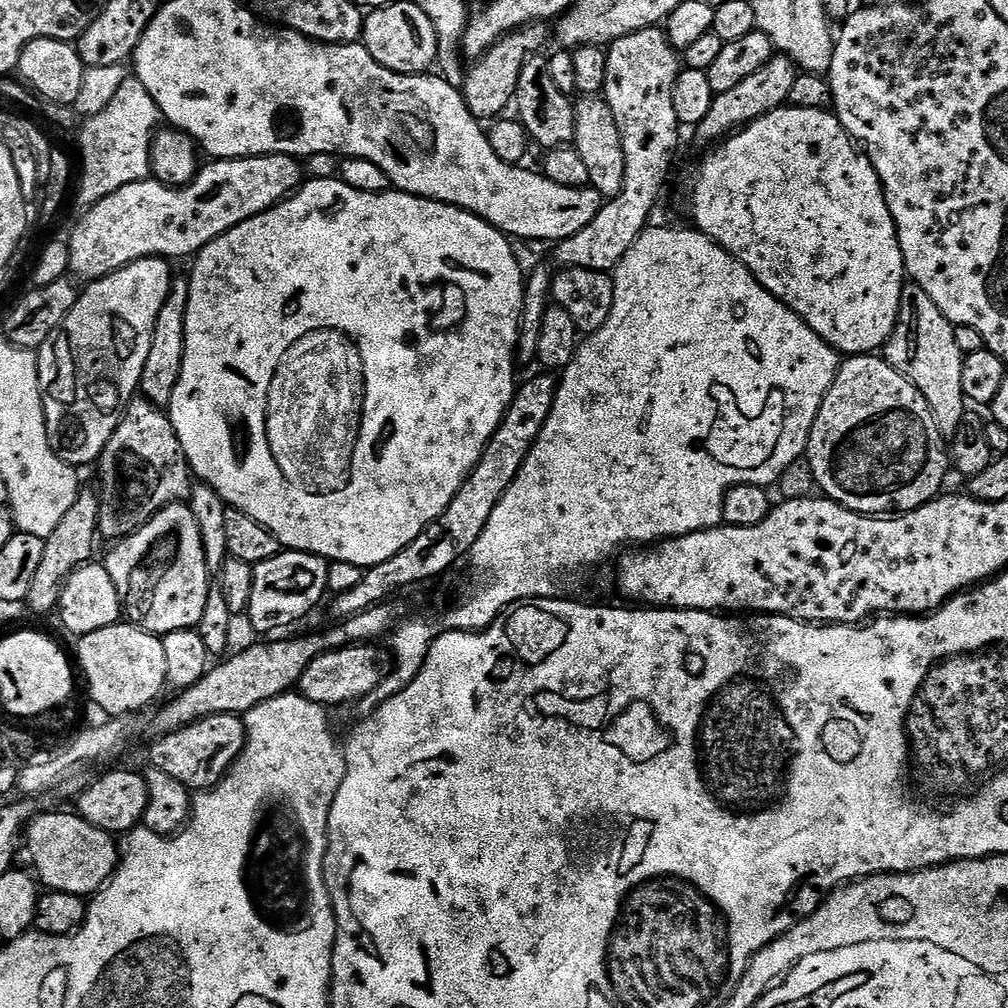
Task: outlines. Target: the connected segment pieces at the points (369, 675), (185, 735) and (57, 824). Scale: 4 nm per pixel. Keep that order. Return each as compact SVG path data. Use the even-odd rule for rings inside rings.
M372 642L349 644L347 648L335 648L332 652L323 652L302 674L298 685L299 695L310 702L333 710L339 704L352 704L355 700L364 700L384 679L390 676L390 656Z
M218 714L207 716L205 720L200 720L177 732L161 735L156 739L160 740L152 744L151 767L163 770L165 774L171 774L177 782L182 782L182 786L199 794L213 788L222 776L228 774L228 769L244 753L248 730L239 715Z
M75 811L43 812L26 829L26 848L28 844L28 856L36 867L35 879L45 889L85 898L101 891L120 862L122 852L117 837L86 822Z

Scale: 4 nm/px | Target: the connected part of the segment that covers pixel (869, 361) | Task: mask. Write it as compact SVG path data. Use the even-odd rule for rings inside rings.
M876 354L850 356L841 363L828 397L818 410L818 418L814 418L806 459L810 470L814 470L817 489L827 499L873 518L913 512L929 504L941 495L940 487L950 473L946 438L938 430L926 398L894 366Z

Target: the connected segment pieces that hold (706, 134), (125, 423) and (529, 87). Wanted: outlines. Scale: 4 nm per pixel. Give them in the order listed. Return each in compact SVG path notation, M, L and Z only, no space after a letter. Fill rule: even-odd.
M773 55L772 60L766 62L766 66L762 66L762 70L754 70L754 74L750 74L750 78L738 82L738 86L716 94L714 106L710 106L706 118L702 118L702 122L695 125L694 132L696 132L697 138L705 140L708 146L715 145L739 132L744 125L751 124L759 116L785 107L788 104L790 90L794 86L797 75L796 63L789 56Z
M134 398L126 405L120 425L114 430L110 442L100 455L100 531L99 535L108 542L125 540L133 532L138 531L147 520L151 520L156 512L161 512L168 504L179 504L187 501L194 487L194 473L188 464L186 454L182 450L182 442L172 425L172 419L165 409L152 404L143 398Z
M533 54L522 66L522 74L518 74L518 90L514 101L514 112L527 130L529 137L536 140L544 150L567 148L574 141L574 114L576 105L572 96L562 94L550 75L548 56Z

